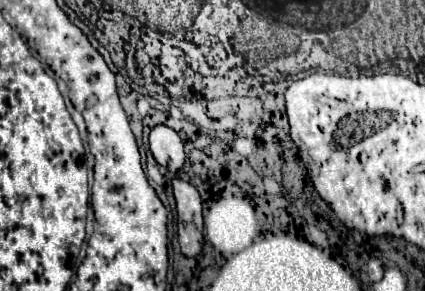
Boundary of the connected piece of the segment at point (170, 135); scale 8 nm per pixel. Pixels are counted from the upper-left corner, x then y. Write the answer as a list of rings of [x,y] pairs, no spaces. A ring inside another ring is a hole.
[[[158,125],[150,131],[150,151],[154,159],[172,173],[184,167],[184,143],[178,133],[166,125]]]

